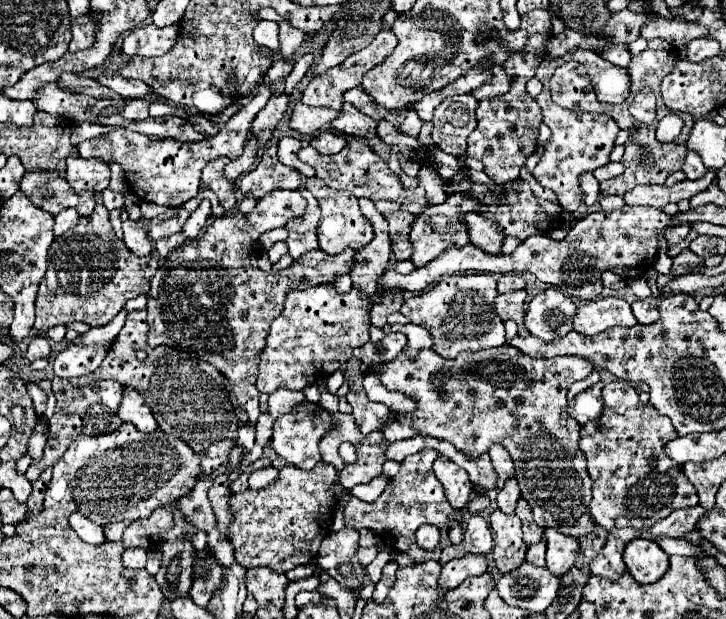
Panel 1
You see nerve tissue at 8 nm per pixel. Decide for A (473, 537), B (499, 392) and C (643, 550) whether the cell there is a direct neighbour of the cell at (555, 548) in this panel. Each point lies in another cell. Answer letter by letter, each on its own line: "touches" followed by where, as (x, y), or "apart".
A: apart
B: touches (562, 532)
C: apart

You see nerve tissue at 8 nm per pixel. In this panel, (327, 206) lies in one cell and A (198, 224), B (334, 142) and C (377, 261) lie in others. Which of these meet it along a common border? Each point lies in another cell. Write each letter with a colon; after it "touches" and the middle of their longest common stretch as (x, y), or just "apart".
A: apart
B: apart
C: touches (369, 221)

